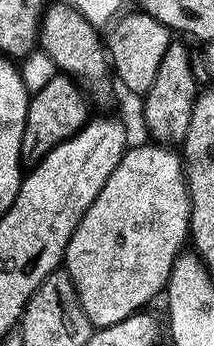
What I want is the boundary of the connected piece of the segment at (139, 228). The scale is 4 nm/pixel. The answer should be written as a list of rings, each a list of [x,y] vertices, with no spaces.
[[[132,145],[124,153],[67,245],[65,268],[77,288],[81,308],[85,308],[85,316],[89,316],[95,328],[106,328],[125,320],[130,314],[140,313],[146,307],[143,305],[166,287],[173,264],[189,238],[191,198],[187,194],[182,157],[174,149],[150,145]]]

